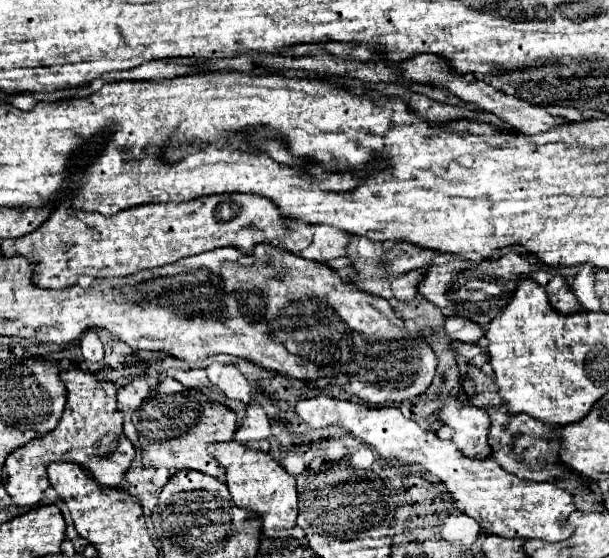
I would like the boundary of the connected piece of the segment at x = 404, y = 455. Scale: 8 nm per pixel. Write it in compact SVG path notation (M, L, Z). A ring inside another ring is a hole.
M322 392L314 398L298 400L296 414L310 428L334 424L348 430L352 438L374 446L380 458L390 464L420 464L428 474L442 480L458 508L472 516L488 534L502 538L540 538L546 542L562 542L572 534L572 528L566 526L566 518L570 512L574 512L574 504L566 490L560 490L548 482L522 480L506 472L490 456L468 458L458 448L454 448L452 440L442 440L432 430L424 430L394 406L366 406Z

